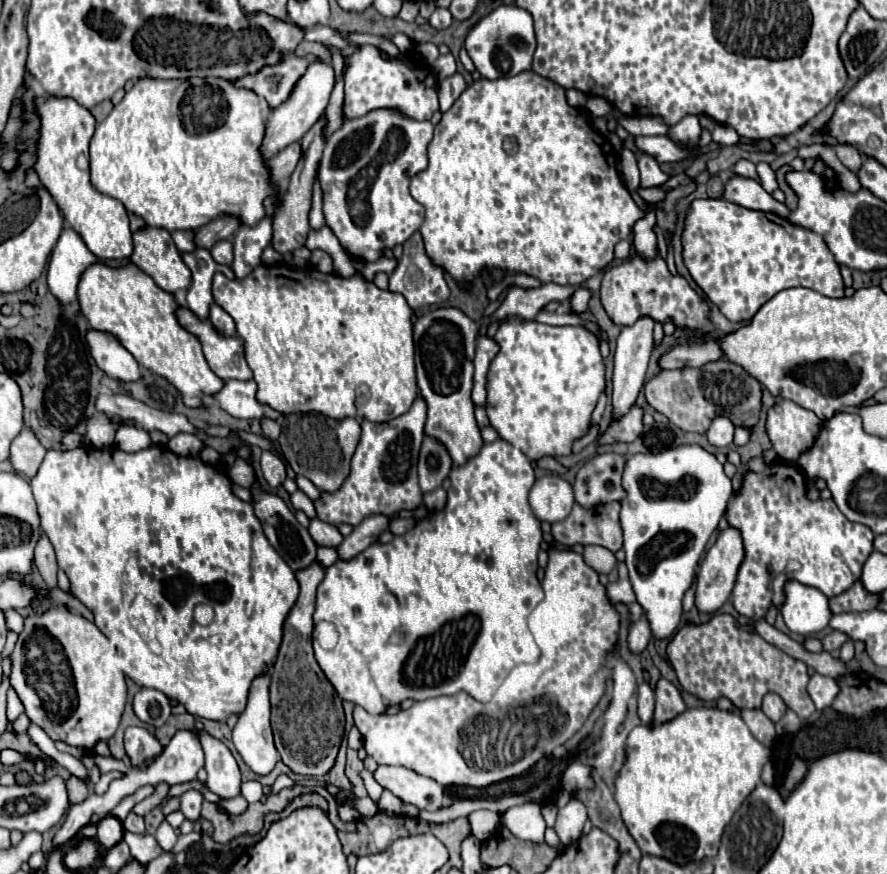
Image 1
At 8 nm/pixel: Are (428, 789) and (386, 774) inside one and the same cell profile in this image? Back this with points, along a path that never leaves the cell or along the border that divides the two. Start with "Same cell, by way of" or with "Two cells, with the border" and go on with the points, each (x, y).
Same cell, by way of (407, 783)

